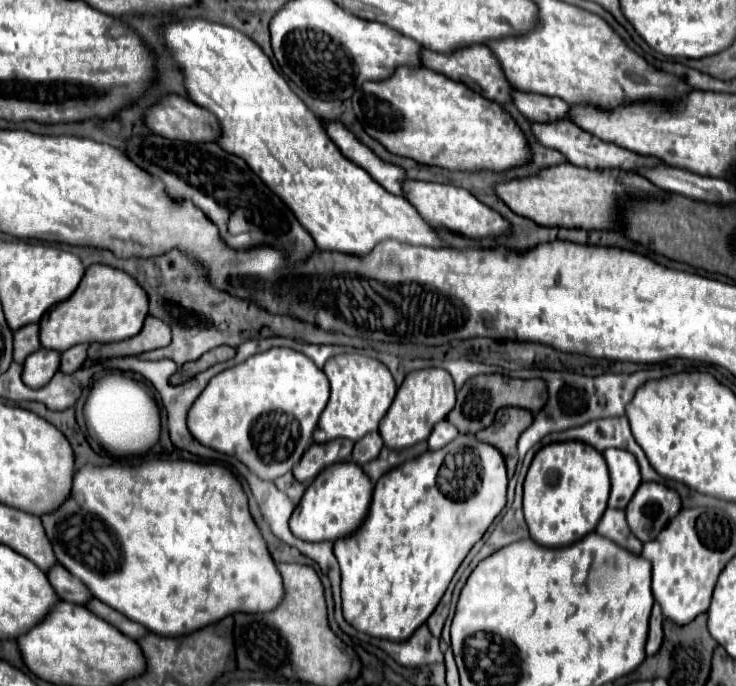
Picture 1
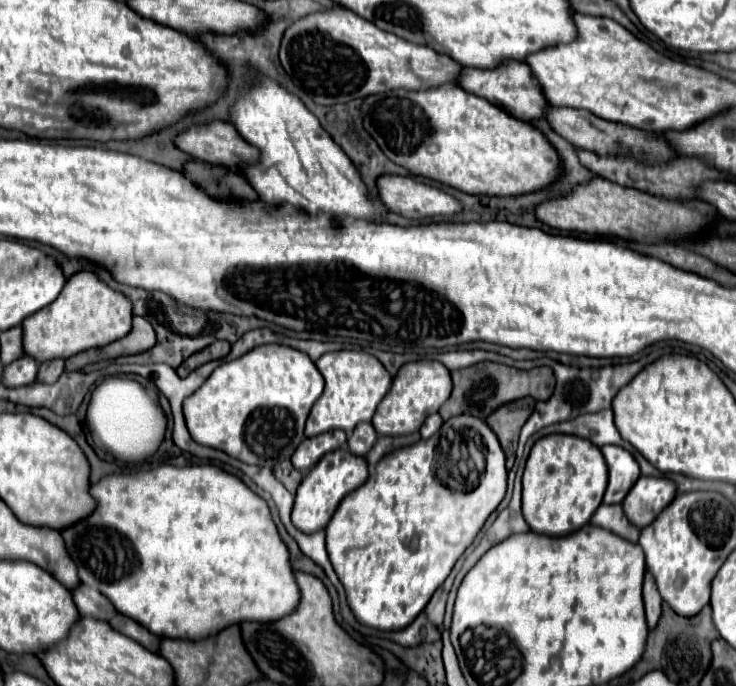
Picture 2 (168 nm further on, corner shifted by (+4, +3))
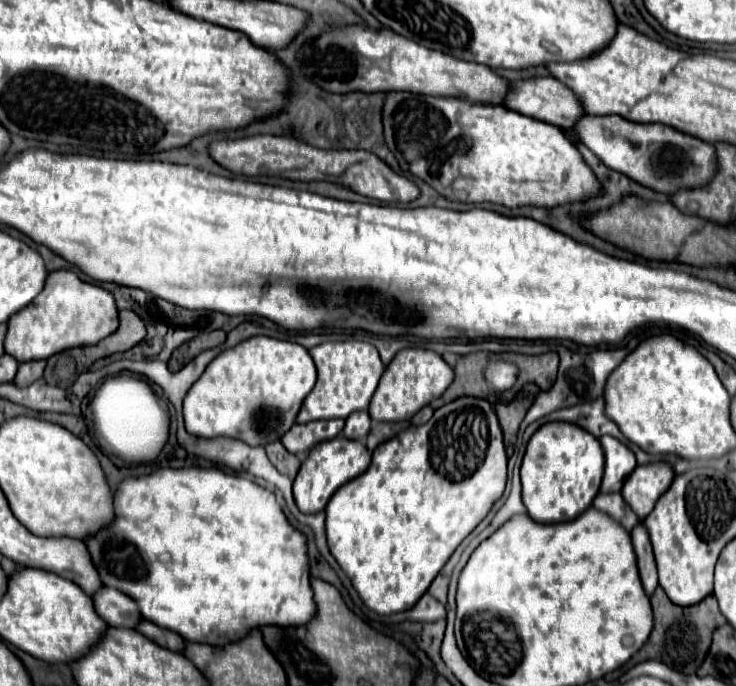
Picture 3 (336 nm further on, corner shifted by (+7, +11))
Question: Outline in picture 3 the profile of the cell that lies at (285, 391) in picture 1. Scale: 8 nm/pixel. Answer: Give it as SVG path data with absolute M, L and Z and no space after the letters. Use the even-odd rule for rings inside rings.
M251 337L219 353L183 399L185 429L197 437L231 437L251 447L281 441L317 381L307 349L273 337Z

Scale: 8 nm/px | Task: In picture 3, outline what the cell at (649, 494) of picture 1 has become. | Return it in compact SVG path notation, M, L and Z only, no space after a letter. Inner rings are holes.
M649 463L639 465L631 477L627 477L621 495L625 503L633 509L633 513L643 521L651 509L655 507L655 501L669 489L675 473L667 463Z

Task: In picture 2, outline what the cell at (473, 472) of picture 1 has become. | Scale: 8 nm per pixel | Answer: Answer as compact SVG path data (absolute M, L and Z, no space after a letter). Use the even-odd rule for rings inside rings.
M468 413L444 421L440 431L430 439L420 439L410 447L382 457L368 481L342 499L326 525L328 557L346 589L348 605L356 619L368 627L386 631L410 625L504 499L506 479L504 451L498 437L486 421Z

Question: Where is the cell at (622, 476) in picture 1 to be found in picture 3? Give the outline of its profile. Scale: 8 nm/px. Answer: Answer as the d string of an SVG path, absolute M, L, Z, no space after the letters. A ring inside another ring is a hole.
M601 437L601 447L605 451L605 475L601 483L603 493L617 493L621 491L625 479L637 467L635 455L615 437Z

